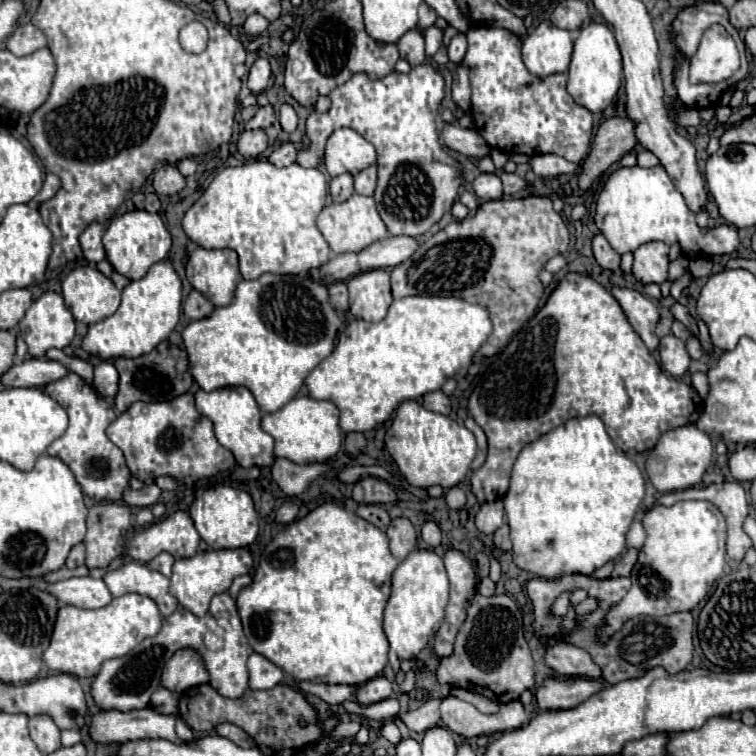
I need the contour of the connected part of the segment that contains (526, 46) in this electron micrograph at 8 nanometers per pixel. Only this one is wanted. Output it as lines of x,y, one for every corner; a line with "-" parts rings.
543,21
523,39
523,63
537,77
565,73
571,53
571,33
555,27
551,21

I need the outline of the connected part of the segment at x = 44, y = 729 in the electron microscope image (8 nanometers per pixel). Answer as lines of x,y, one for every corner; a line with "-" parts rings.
47,715
31,717
29,719
29,735
35,741
37,749
41,753
45,753
45,755
49,755
49,753
53,753
55,749
61,747
59,729
57,729
57,725

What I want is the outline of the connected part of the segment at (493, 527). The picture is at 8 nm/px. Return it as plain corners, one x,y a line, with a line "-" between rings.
493,501
493,503
483,503
479,513
475,515
475,527
483,535
493,535
501,525
505,517
505,507
503,501

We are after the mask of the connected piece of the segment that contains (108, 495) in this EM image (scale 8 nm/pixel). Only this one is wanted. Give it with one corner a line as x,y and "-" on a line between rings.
75,373
65,375
65,379
57,379
53,383
47,383
45,391
49,397
53,397
57,403
61,403
61,407
65,407
65,411
69,415
67,431
49,445
47,453
53,457
59,457
61,461
65,461
69,465
69,469
73,471
83,493
89,495
91,499
121,501
123,491
129,487
131,473
125,465
125,457
123,457
121,449
117,445
113,445
109,441
109,437
105,435
105,429
117,417
113,411
113,405
107,399
99,397

